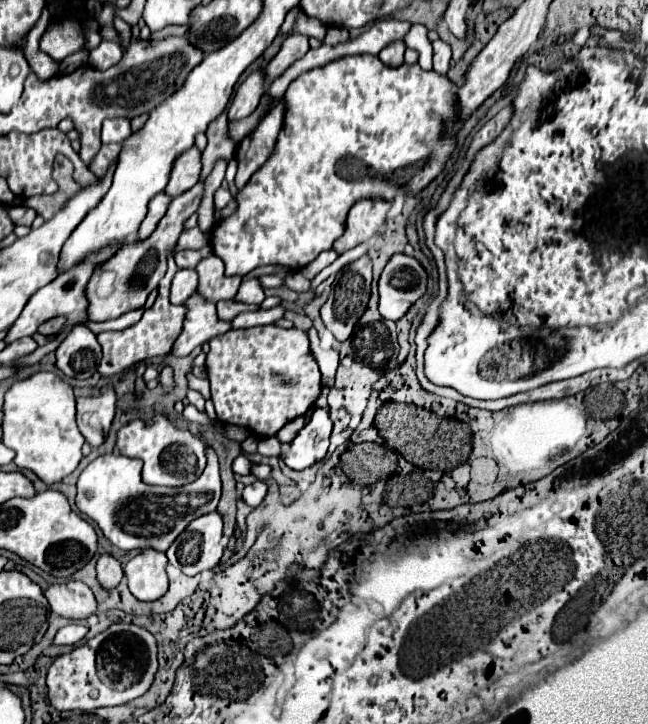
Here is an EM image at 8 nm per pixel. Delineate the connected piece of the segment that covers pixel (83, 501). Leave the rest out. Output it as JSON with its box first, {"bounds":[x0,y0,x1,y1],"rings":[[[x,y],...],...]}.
{"bounds":[75,449,221,551],"rings":[[[207,449],[207,467],[201,473],[201,477],[189,485],[183,487],[153,487],[141,481],[141,461],[123,457],[119,453],[105,453],[99,455],[95,461],[91,461],[83,473],[77,479],[77,497],[75,505],[81,513],[91,517],[103,535],[119,549],[131,551],[131,549],[145,549],[153,547],[157,551],[167,551],[169,545],[175,541],[175,537],[193,521],[195,517],[201,517],[203,513],[211,513],[217,509],[221,497],[221,477],[219,477],[219,463],[215,451]]]}

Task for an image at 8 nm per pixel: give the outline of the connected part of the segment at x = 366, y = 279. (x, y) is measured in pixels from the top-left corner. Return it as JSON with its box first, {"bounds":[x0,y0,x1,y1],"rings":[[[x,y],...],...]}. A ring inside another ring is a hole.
{"bounds":[321,255,371,341],"rings":[[[363,255],[361,259],[349,263],[341,269],[337,281],[333,283],[333,291],[331,291],[329,299],[321,307],[321,319],[323,319],[325,327],[335,335],[335,339],[345,341],[345,339],[351,337],[355,323],[363,315],[363,309],[367,309],[369,289],[371,289],[371,259],[367,255]],[[355,309],[359,309],[359,311],[355,311]]]}

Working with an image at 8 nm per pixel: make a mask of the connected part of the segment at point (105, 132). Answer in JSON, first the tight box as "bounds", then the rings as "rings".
{"bounds":[101,119,131,143],"rings":[[[107,119],[103,121],[101,141],[103,143],[123,143],[131,135],[129,119]]]}

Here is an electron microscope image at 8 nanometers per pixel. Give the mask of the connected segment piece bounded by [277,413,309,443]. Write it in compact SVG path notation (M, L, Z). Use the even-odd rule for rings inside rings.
M309 413L303 415L303 417L297 417L297 419L293 419L293 421L289 421L289 423L277 433L277 439L279 439L281 443L289 443L291 437L295 437L295 433L297 433L307 421L309 421Z

